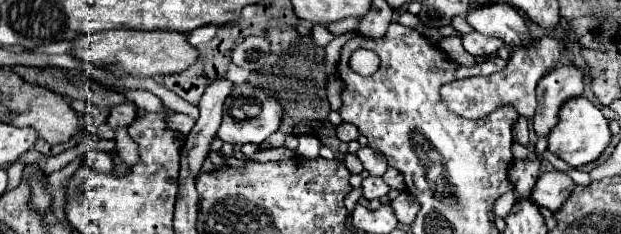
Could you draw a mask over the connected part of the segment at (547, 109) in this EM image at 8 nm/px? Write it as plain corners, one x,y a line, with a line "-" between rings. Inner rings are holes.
559,66
537,84
537,112
533,116
535,134
547,136
559,122
559,108
583,92
583,72
575,66

